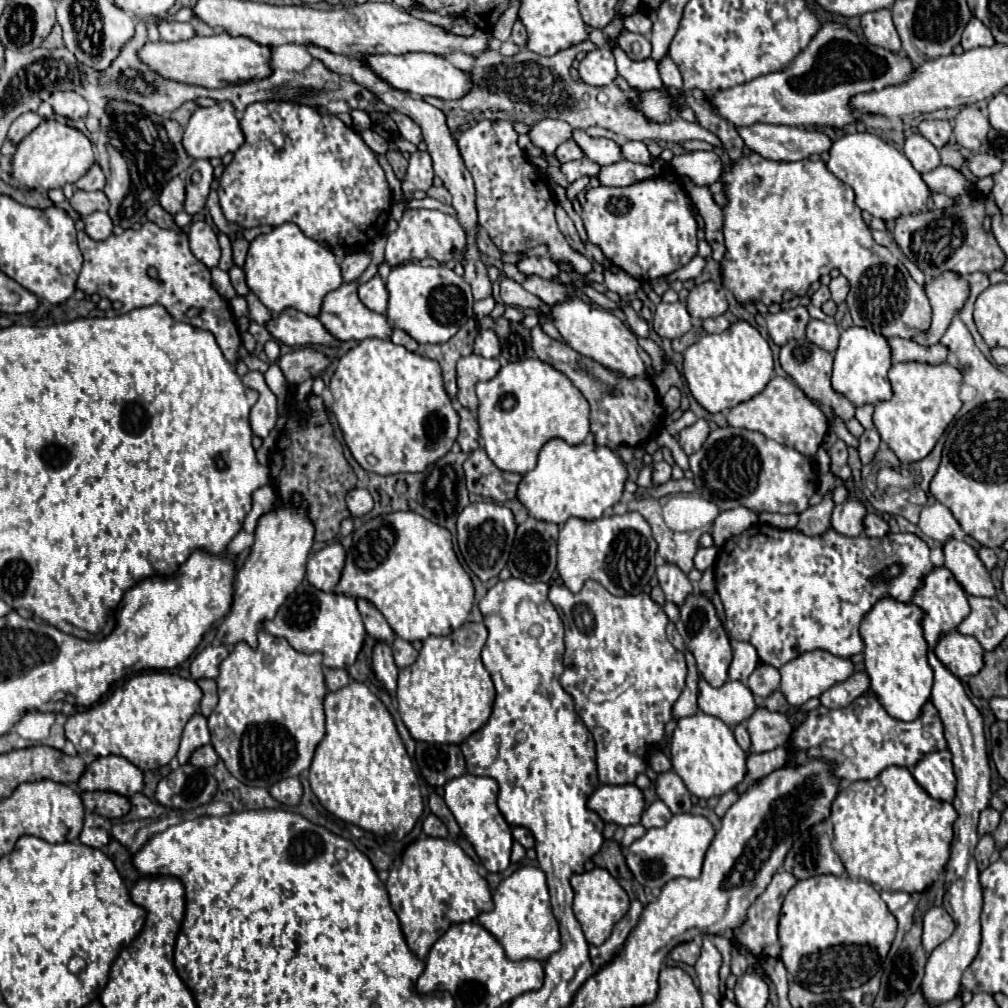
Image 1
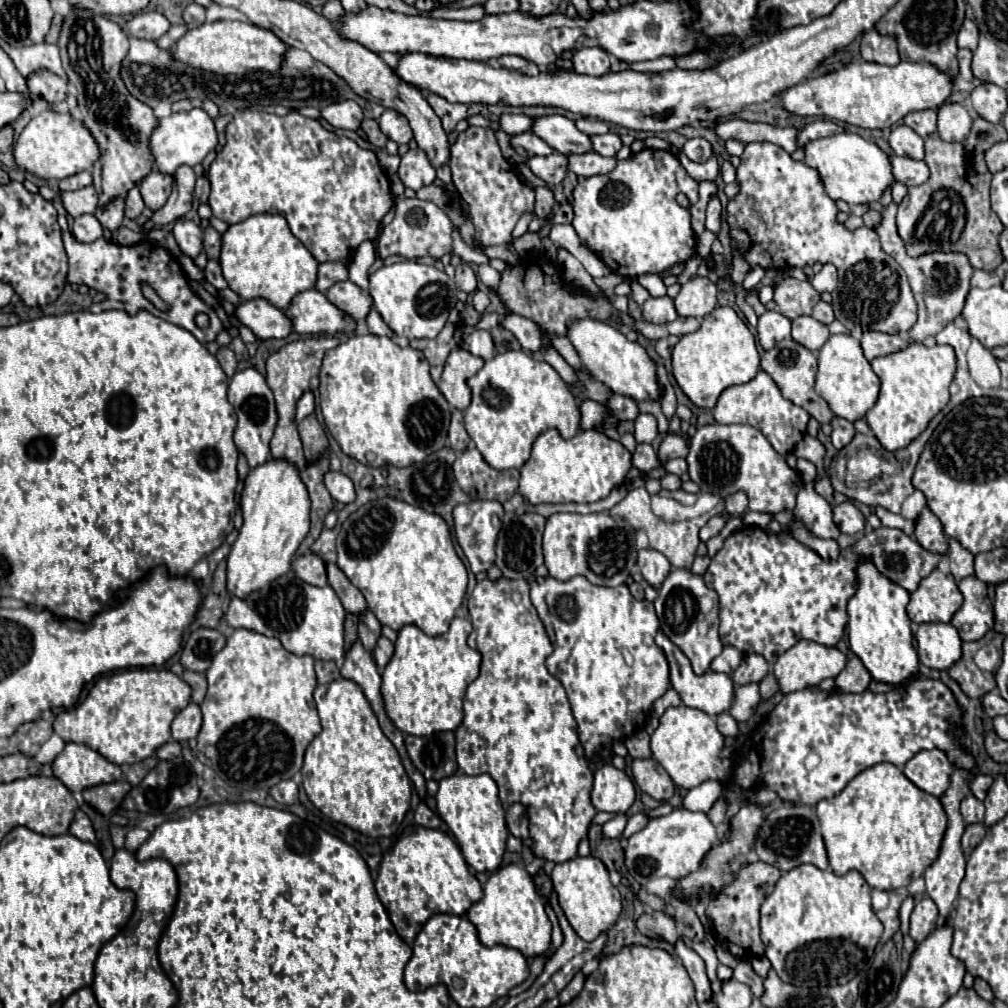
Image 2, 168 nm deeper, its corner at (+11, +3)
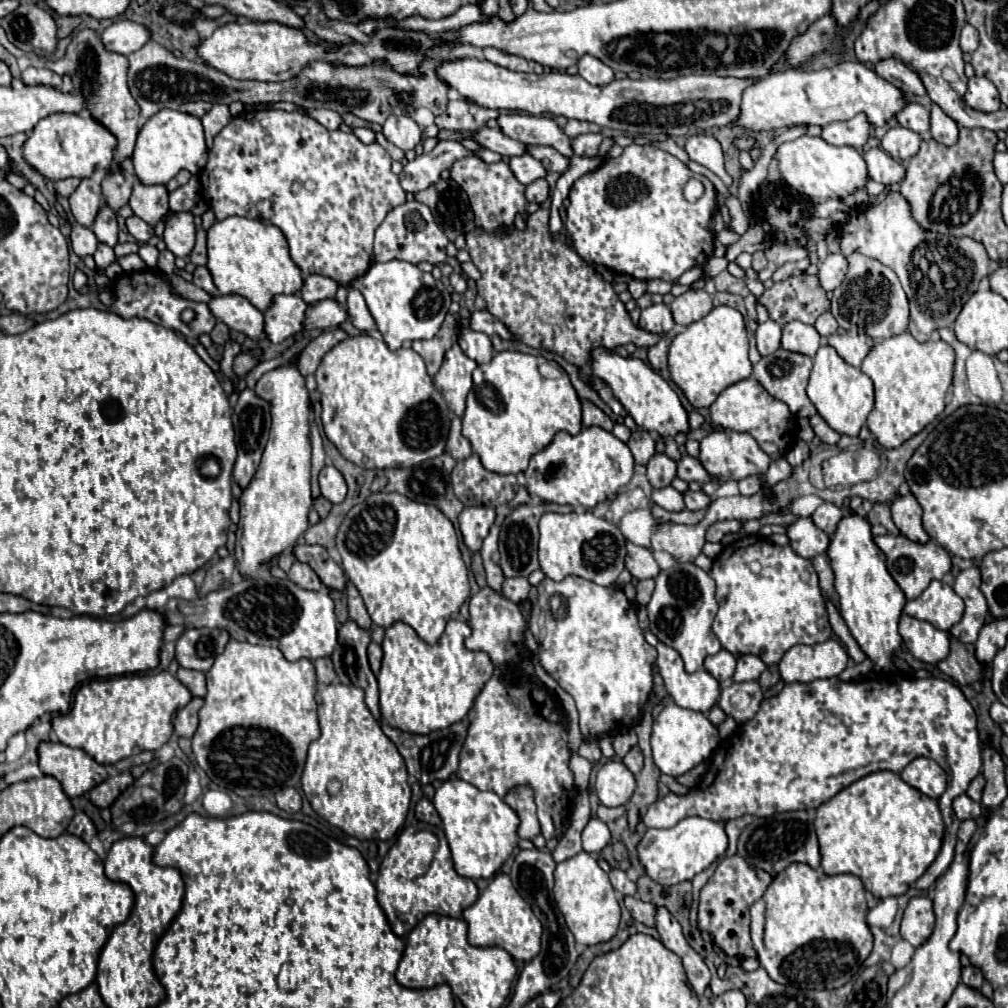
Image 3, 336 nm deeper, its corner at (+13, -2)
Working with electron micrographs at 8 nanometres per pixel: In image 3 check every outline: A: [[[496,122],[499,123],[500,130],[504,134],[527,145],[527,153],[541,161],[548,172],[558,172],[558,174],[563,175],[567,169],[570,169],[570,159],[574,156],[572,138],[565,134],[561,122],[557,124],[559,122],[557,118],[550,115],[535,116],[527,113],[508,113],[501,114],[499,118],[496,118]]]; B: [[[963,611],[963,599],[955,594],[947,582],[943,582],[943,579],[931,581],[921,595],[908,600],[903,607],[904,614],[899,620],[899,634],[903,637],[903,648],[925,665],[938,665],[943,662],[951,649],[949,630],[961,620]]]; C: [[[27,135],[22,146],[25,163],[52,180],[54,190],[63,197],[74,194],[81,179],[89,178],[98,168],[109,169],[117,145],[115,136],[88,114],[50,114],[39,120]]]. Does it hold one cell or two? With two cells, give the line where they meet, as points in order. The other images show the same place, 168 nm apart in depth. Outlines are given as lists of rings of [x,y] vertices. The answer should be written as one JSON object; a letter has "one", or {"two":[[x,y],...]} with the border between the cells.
{"A":{"two":[[527,145],[549,145],[570,158]]},"B":{"two":[[904,613],[924,621],[929,621],[936,627],[948,631]]},"C":{"two":[[80,179],[76,176],[71,176],[53,182]]}}

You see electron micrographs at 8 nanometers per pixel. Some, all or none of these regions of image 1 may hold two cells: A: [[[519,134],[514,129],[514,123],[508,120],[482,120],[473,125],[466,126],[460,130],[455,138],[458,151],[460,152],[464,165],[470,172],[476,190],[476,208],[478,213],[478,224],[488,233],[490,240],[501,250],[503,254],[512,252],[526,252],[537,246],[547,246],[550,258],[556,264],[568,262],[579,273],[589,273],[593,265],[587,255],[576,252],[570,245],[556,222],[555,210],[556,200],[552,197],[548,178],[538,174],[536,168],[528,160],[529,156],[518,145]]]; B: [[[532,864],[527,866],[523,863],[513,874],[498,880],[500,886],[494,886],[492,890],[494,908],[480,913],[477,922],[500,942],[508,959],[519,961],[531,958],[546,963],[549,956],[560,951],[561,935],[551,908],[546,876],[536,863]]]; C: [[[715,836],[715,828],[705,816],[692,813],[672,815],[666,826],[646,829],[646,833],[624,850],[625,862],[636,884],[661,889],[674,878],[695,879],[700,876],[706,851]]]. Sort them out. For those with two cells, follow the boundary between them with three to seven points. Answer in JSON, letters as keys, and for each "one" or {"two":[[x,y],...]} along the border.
{"A":"one","B":"one","C":"one"}

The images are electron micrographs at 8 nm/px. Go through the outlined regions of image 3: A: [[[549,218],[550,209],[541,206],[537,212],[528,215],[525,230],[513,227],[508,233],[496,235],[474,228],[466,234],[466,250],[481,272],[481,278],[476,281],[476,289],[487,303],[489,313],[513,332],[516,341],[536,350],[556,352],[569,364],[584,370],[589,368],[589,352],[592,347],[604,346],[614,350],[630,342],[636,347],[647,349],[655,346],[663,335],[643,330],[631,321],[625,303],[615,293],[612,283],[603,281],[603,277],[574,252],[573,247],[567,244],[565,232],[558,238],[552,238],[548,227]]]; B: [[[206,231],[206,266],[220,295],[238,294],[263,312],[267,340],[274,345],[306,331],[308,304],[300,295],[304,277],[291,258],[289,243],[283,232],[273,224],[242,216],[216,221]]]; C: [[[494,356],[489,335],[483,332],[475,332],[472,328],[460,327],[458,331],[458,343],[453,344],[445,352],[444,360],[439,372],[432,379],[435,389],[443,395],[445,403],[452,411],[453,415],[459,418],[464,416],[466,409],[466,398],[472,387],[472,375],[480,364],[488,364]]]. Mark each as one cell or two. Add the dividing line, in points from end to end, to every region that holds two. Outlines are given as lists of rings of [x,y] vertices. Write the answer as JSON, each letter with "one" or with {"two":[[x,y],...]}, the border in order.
{"A":"one","B":{"two":[[299,293],[278,294],[263,312]]},"C":{"two":[[458,343],[460,349],[478,364]]}}

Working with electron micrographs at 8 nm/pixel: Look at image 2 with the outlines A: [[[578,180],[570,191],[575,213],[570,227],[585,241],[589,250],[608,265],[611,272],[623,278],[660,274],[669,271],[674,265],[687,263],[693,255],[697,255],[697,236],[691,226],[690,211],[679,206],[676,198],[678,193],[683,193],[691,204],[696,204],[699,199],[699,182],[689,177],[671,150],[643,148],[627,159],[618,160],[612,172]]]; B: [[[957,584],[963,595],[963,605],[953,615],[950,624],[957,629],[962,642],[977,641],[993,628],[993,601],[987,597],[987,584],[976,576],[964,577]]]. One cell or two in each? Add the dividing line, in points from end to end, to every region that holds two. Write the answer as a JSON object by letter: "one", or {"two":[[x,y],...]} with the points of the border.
{"A":"one","B":"one"}

